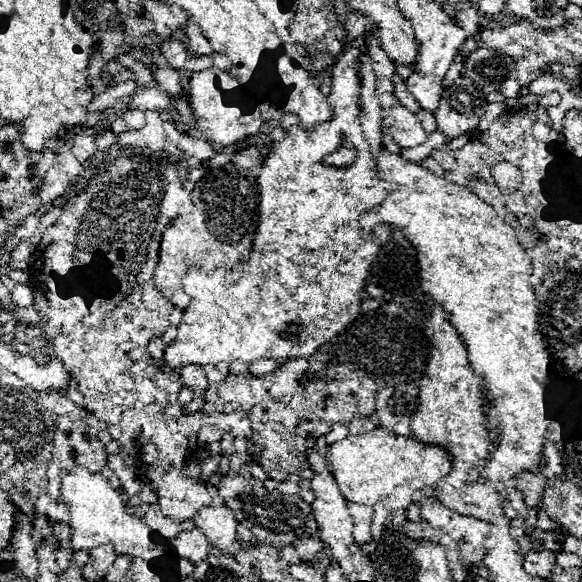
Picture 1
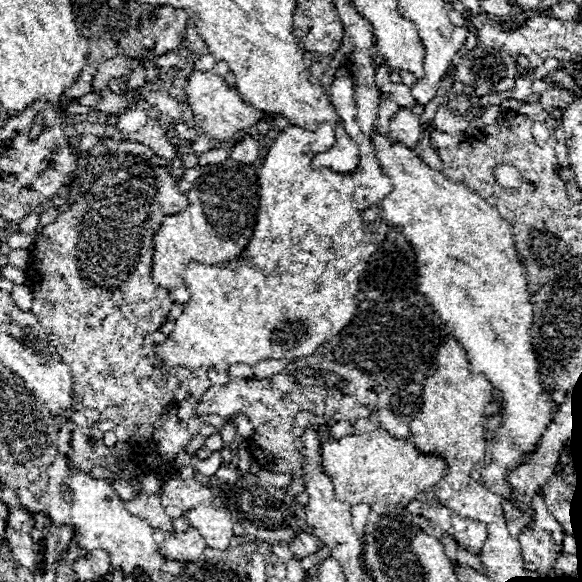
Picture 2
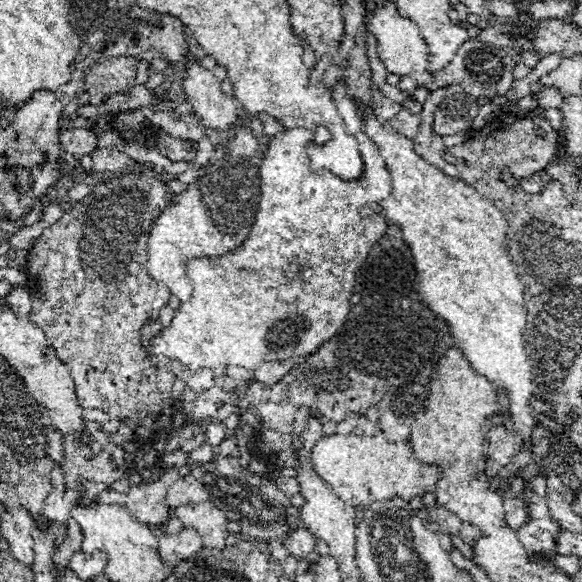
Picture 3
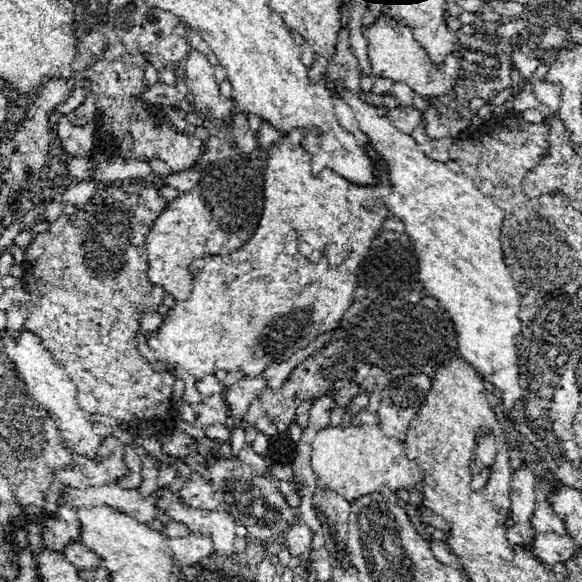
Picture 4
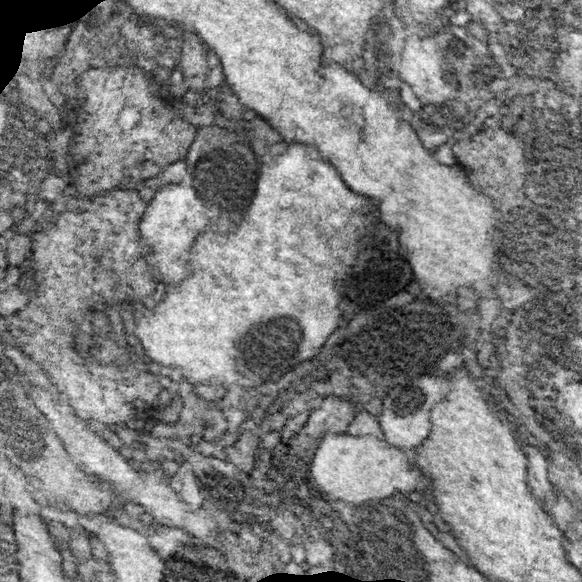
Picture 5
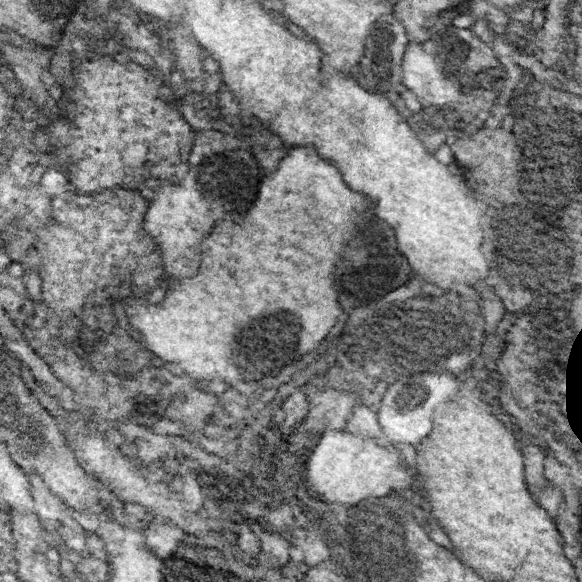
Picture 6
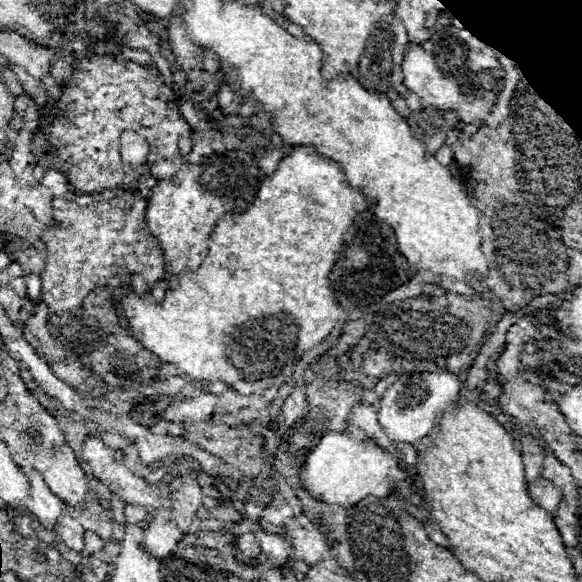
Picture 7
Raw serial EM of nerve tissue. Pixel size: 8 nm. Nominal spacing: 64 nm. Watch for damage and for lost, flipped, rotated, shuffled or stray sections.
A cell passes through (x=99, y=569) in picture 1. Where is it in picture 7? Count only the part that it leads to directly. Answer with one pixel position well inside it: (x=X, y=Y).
(x=68, y=528)

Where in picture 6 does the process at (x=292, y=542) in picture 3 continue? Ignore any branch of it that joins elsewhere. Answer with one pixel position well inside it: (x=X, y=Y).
(x=282, y=517)

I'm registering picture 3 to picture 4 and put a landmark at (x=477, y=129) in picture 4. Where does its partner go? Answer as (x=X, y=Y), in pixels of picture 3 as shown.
(x=478, y=130)

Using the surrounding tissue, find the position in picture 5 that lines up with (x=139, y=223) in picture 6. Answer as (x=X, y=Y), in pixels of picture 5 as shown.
(x=136, y=224)

